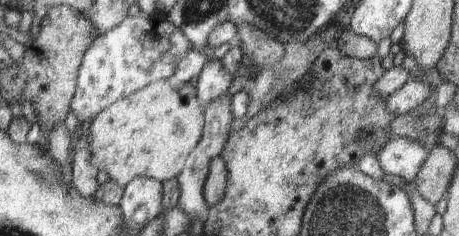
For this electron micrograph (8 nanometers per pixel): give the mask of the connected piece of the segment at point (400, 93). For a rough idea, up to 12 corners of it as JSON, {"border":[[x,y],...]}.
{"border":[[411,78],[385,102],[396,116],[422,106],[433,88]]}

